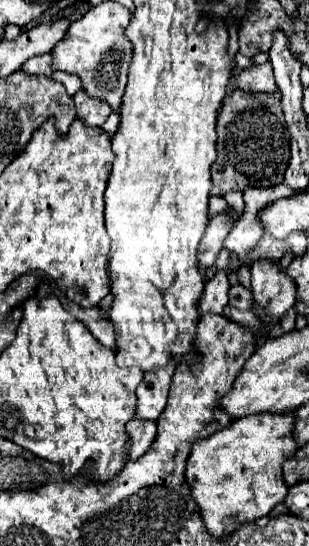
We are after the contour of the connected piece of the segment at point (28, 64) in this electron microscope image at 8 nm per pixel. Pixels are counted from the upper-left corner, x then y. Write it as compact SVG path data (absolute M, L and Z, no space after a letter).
M42 54L42 56L32 56L30 60L26 60L24 64L22 64L22 72L26 72L26 74L32 74L32 76L36 76L36 74L42 74L42 76L50 76L54 70L50 68L50 62L52 62L52 58L50 58L50 54Z

